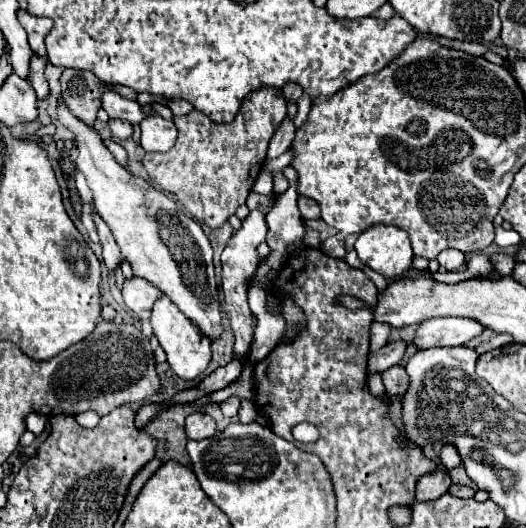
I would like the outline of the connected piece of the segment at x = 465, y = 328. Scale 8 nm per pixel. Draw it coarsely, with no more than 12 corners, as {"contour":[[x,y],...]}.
{"contour":[[464,317],[428,319],[416,331],[416,345],[466,345],[486,327]]}

